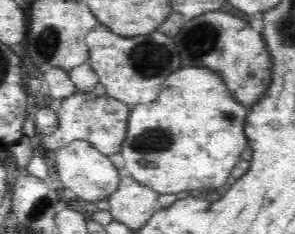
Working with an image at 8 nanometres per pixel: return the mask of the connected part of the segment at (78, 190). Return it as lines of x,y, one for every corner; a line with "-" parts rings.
69,141
65,146
54,150
51,154
51,169
58,175
65,188
74,191
79,204
100,202
107,199
117,188
119,182
118,170
108,159
87,141

